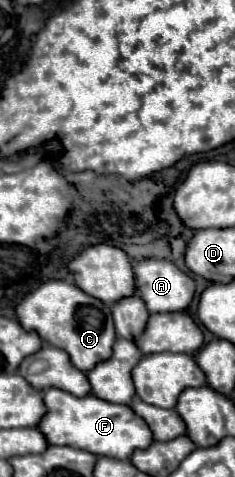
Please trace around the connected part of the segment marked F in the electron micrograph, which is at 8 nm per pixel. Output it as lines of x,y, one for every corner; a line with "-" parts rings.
46,389
42,397
46,413
40,419
38,429
50,445
74,445
74,449
86,449
94,455
128,459
134,449
146,449
154,441
148,425
134,415
128,405
108,403
94,395
74,397
60,389

